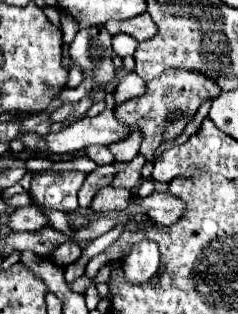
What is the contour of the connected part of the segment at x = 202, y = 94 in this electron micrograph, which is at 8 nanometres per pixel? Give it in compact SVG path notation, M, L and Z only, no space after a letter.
M167 68L161 76L157 76L153 82L147 84L147 92L143 96L131 98L115 108L115 116L119 122L125 122L131 126L131 130L141 130L143 132L143 142L141 142L141 154L151 160L155 150L161 144L161 134L169 120L165 120L167 112L179 108L183 116L193 116L203 100L213 100L219 96L221 90L217 88L217 82L209 80L203 72L185 72L183 68Z

